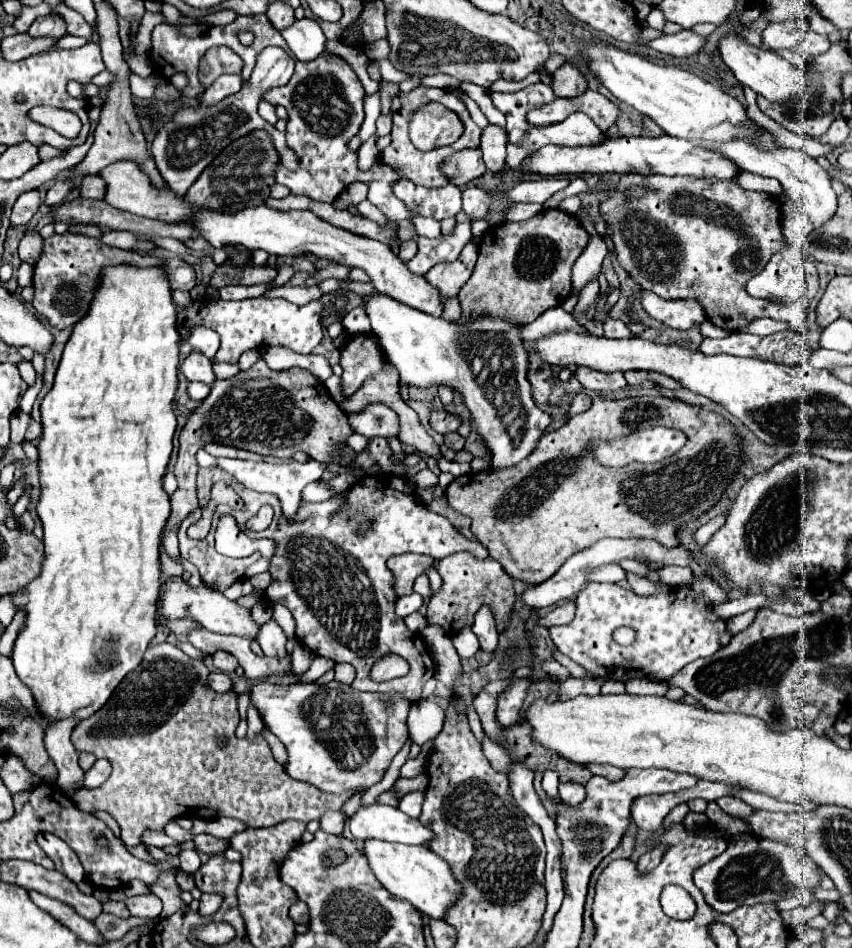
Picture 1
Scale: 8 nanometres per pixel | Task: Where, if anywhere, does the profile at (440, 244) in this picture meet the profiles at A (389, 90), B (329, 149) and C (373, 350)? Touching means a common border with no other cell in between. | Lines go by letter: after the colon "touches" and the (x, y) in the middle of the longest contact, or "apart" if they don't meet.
A: apart
B: touches (429, 237)
C: apart

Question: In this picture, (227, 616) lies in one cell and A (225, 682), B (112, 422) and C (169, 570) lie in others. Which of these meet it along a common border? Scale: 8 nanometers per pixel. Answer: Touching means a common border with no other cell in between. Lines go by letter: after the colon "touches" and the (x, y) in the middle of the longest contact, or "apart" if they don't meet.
A: apart
B: touches (160, 592)
C: touches (172, 576)

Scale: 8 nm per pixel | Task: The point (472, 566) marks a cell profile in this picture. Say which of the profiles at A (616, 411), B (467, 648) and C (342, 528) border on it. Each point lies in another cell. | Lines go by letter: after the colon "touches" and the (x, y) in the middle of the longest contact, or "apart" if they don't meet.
A: touches (501, 566)
B: touches (460, 630)
C: touches (465, 551)

